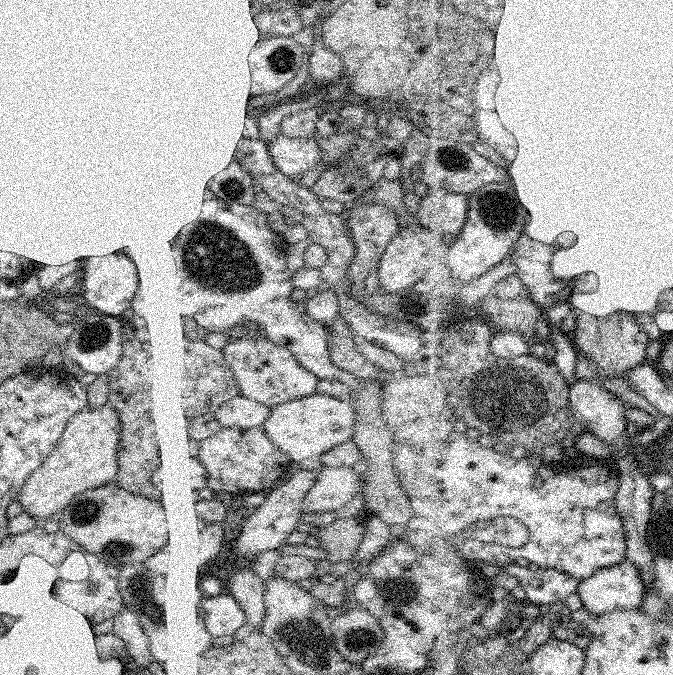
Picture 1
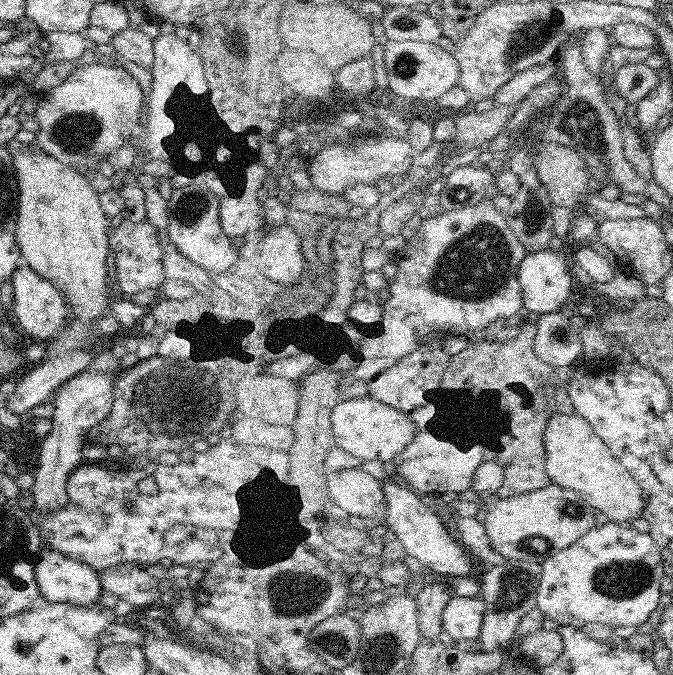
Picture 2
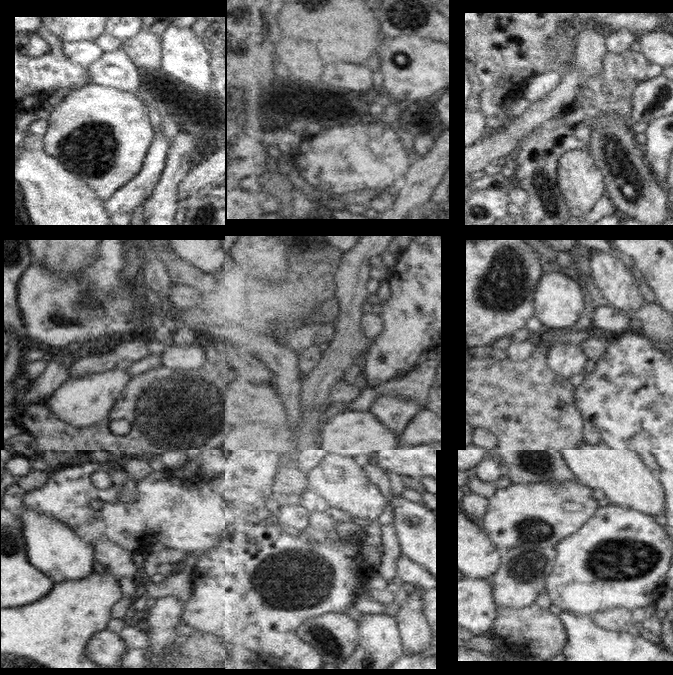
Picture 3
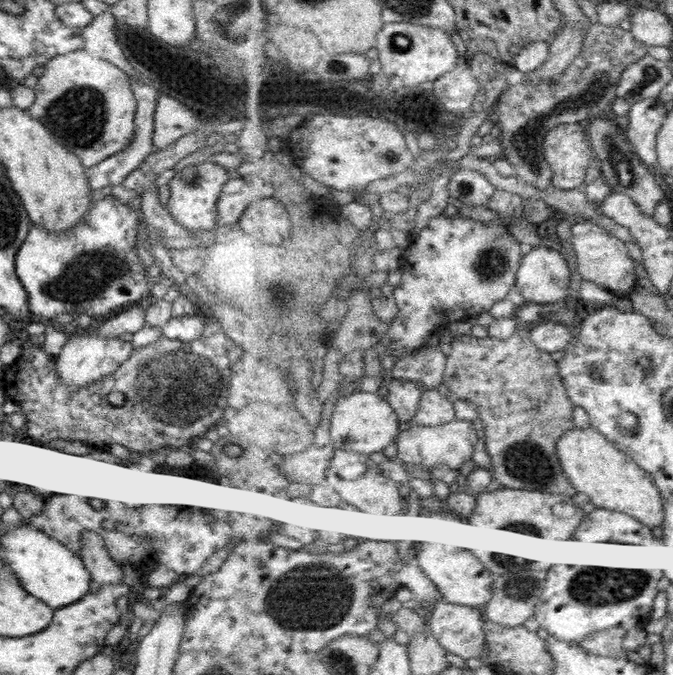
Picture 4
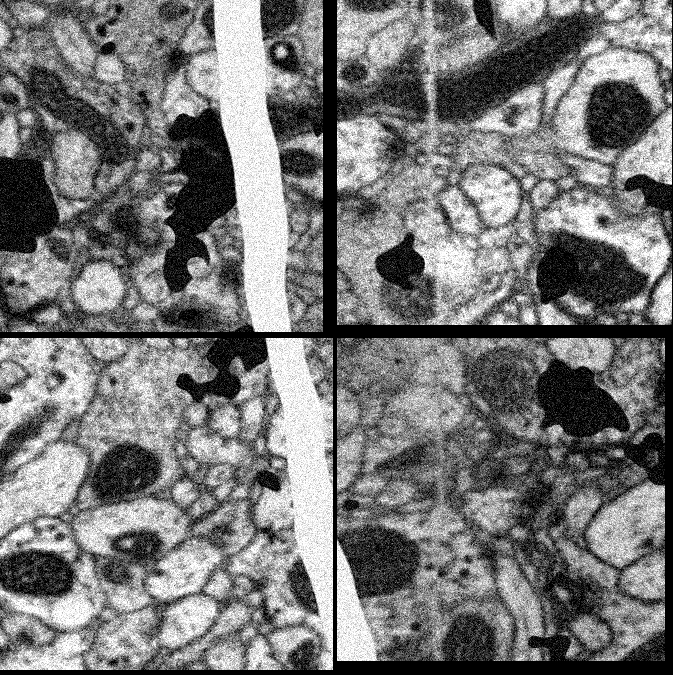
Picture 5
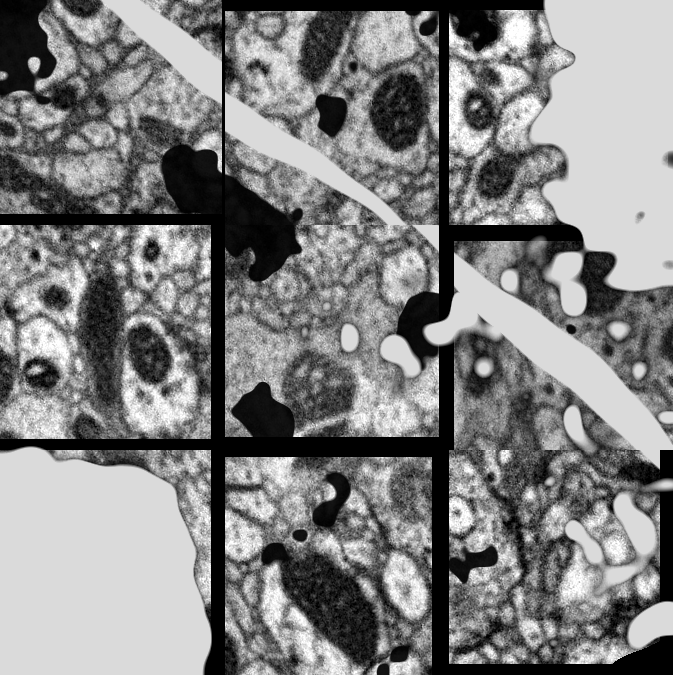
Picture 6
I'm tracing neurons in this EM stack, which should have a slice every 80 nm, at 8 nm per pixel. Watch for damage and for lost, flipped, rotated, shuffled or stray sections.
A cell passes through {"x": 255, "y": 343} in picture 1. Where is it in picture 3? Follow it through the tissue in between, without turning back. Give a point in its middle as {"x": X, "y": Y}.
{"x": 395, "y": 411}

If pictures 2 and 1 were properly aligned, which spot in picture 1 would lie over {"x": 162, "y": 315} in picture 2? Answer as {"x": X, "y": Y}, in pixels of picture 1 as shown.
{"x": 524, "y": 312}

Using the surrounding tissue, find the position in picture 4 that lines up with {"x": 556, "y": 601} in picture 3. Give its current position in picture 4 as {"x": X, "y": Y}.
{"x": 546, "y": 626}

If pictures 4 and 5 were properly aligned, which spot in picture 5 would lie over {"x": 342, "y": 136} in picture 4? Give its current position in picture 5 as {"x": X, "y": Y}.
{"x": 347, "y": 138}

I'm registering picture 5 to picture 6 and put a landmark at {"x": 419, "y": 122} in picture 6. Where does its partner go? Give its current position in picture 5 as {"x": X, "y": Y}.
{"x": 140, "y": 489}

